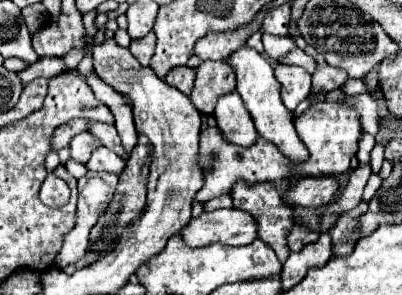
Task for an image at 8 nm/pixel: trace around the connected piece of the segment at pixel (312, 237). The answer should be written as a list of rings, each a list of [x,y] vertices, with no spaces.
[[[295,224],[295,226],[291,228],[291,232],[289,232],[287,246],[289,246],[289,250],[291,250],[291,252],[299,252],[305,244],[315,242],[315,240],[319,238],[319,234],[321,234],[321,232],[309,232],[307,228],[303,228],[303,226]]]

